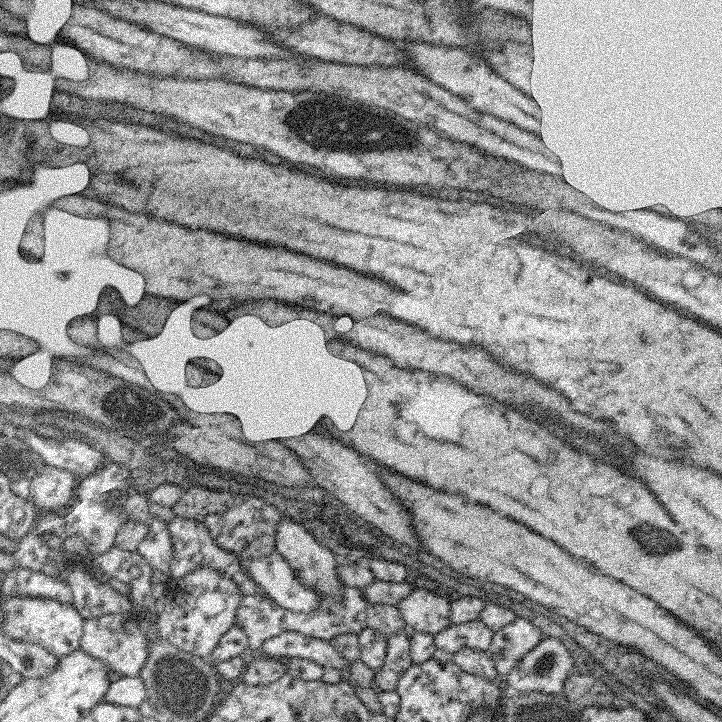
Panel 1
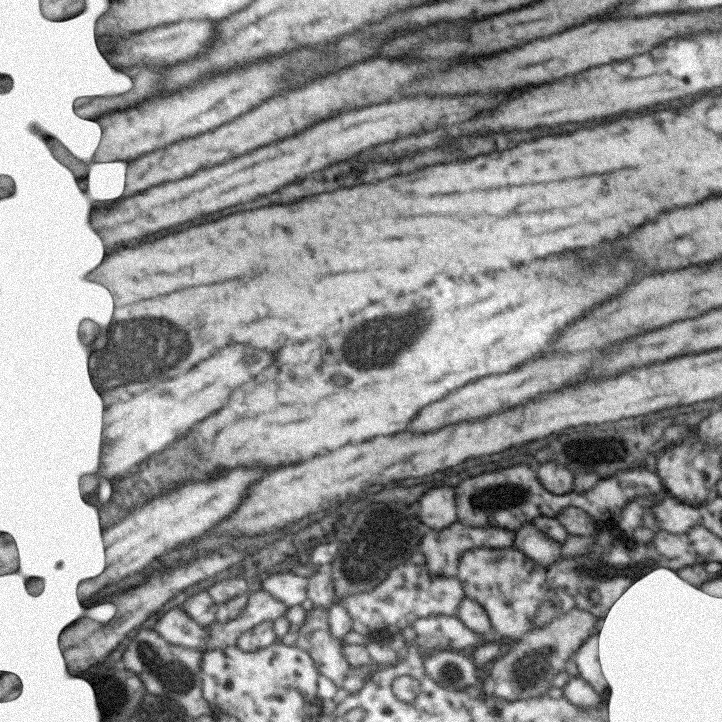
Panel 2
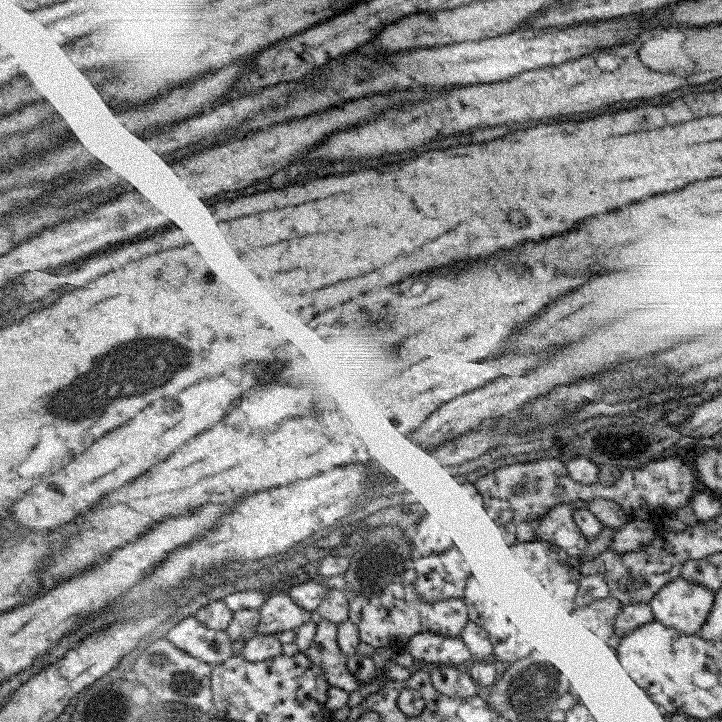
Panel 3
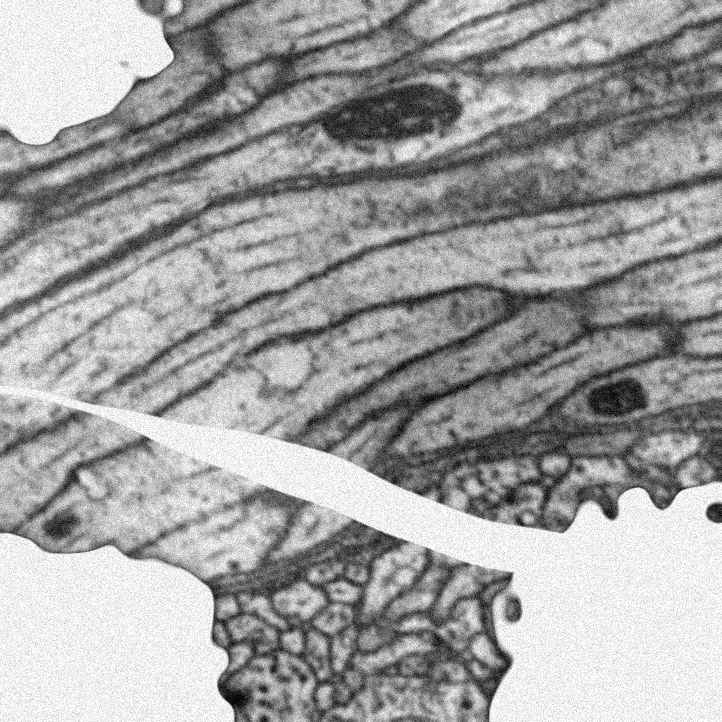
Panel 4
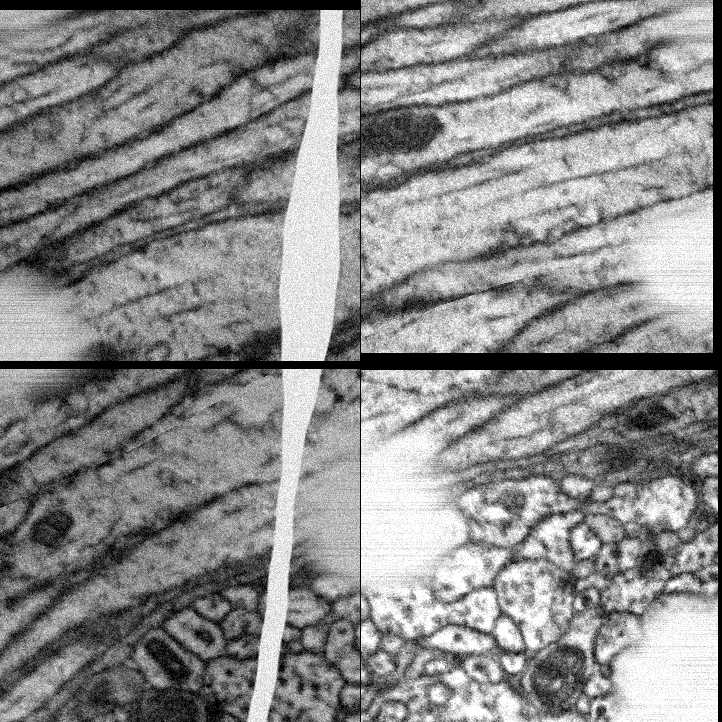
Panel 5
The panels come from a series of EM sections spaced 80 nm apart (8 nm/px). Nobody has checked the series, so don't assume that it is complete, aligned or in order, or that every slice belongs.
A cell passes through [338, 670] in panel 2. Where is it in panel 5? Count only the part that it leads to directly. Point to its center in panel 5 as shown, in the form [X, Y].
[340, 651]

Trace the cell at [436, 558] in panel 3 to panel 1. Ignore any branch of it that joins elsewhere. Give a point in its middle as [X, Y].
[272, 573]

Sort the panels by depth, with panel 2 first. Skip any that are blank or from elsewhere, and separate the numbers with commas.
2, 3, 5, 1, 4

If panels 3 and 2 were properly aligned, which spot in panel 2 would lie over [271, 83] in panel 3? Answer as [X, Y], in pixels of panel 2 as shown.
[274, 101]

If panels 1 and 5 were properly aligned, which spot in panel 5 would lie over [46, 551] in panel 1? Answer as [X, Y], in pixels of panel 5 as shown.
[691, 547]

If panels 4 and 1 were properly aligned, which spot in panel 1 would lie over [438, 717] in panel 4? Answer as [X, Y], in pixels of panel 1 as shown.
[278, 719]

